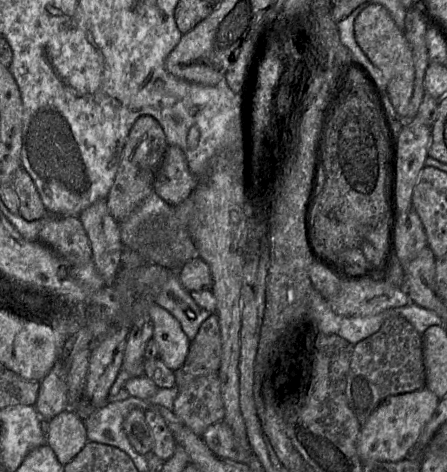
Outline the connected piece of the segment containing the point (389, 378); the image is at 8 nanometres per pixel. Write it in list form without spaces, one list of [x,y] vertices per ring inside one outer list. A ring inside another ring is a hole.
[[[400,315],[387,318],[380,329],[353,346],[346,377],[346,399],[362,426],[379,403],[388,396],[426,387],[422,334]]]

